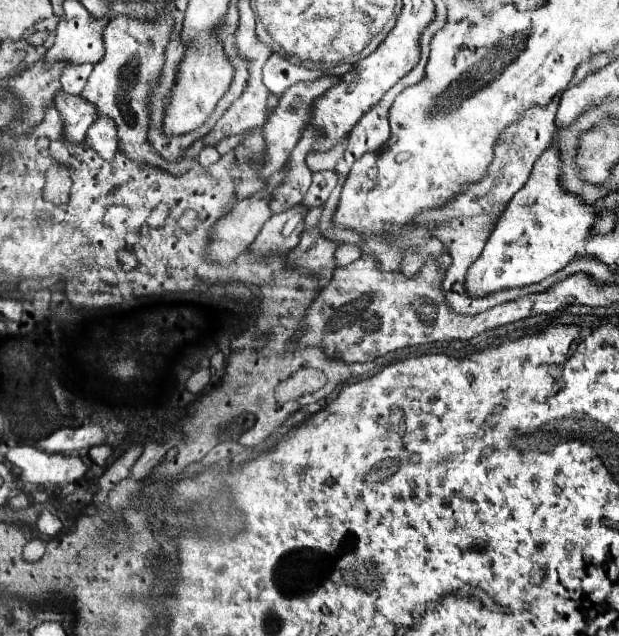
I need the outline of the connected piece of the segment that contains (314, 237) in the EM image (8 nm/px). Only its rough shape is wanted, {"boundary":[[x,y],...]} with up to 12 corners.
{"boundary":[[318,227],[304,229],[288,263],[314,271],[324,287],[336,269],[334,249]]}

